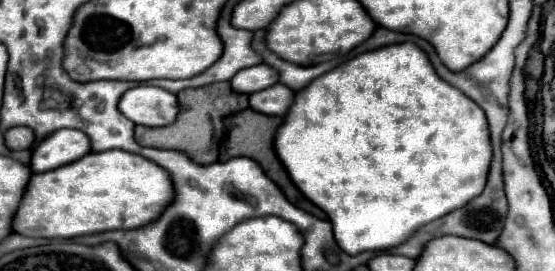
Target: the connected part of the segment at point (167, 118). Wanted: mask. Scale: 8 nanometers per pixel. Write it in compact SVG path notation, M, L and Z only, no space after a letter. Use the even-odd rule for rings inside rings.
M139 85L123 93L119 99L119 111L137 125L163 127L171 125L179 113L177 97L169 91L161 91L153 85Z

